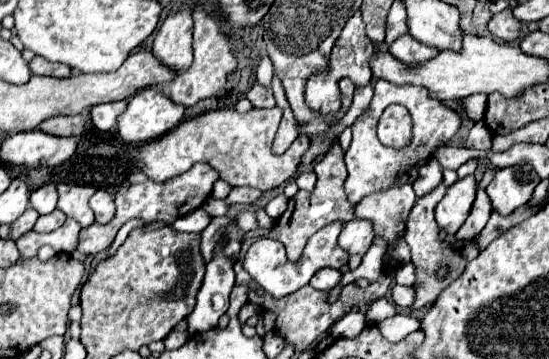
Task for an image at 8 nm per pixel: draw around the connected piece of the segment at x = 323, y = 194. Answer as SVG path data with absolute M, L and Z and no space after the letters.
M333 141L329 151L321 155L321 159L315 163L315 173L317 173L317 185L315 189L309 191L299 191L293 199L289 199L287 211L275 221L275 227L269 231L269 237L281 241L287 249L289 261L297 261L303 255L303 249L313 233L323 229L327 223L333 221L349 221L351 219L351 203L347 201L345 195L345 179L347 179L347 167L343 161L343 149L339 141Z

